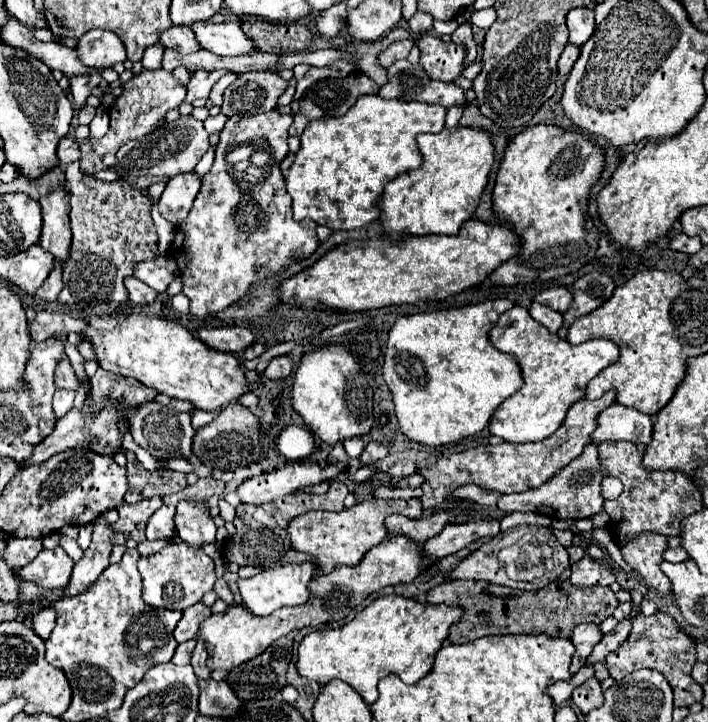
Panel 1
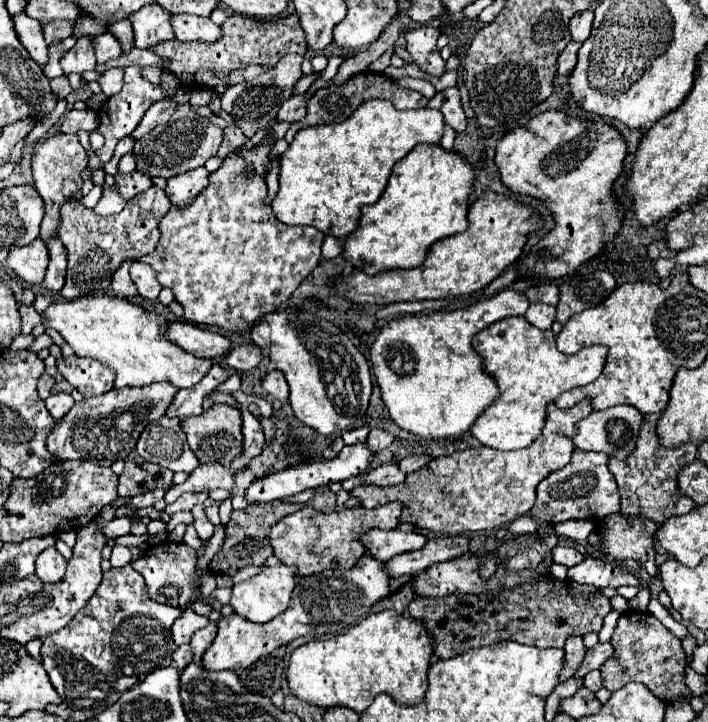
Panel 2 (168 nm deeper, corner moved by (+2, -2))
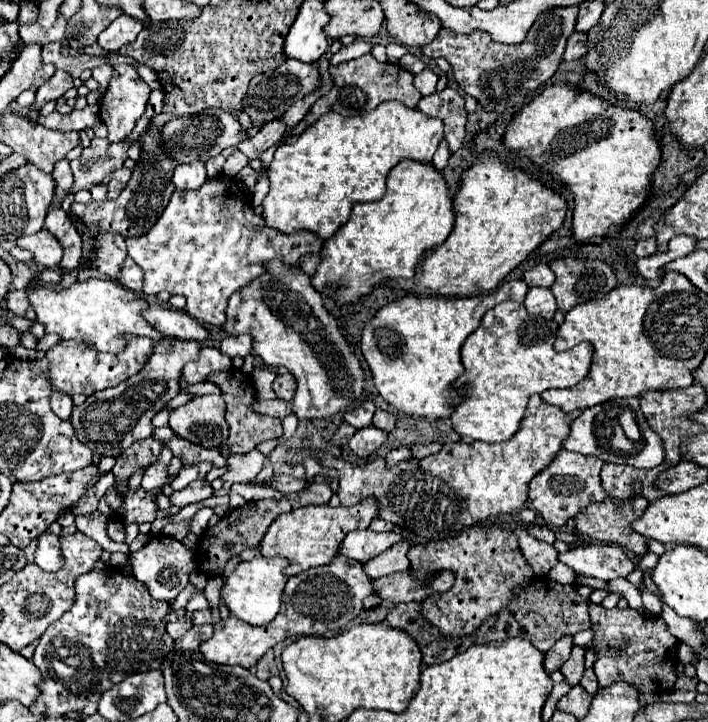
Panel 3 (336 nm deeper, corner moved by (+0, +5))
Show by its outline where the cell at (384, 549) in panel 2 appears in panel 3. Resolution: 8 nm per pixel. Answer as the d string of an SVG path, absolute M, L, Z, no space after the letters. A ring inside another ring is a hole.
M363 529L363 531L351 531L347 533L347 537L341 543L341 555L355 559L355 561L369 561L371 557L383 553L387 547L395 545L403 541L401 533L395 531L385 531L385 533L375 533L371 529Z

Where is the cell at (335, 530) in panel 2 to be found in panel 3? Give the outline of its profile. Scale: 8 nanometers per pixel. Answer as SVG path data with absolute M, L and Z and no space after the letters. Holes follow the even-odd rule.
M367 497L355 507L307 505L303 509L283 513L267 529L267 533L261 541L261 555L289 559L289 567L285 569L287 577L307 571L311 567L327 565L339 555L339 543L343 543L345 535L355 529L367 529L371 525L371 521L377 517L377 513L379 513L379 507L377 507L375 497Z

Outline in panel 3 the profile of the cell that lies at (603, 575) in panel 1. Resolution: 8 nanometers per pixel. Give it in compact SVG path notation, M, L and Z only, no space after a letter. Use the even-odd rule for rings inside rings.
M581 545L559 555L559 561L569 565L577 575L595 577L611 581L617 577L627 577L635 563L621 547L611 545Z

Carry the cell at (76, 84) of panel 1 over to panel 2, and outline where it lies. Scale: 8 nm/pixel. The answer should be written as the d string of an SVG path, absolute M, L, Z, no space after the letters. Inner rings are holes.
M79 36L77 44L61 58L61 68L65 74L71 72L87 72L87 70L95 70L95 54L93 54L93 46L91 46L93 36Z

